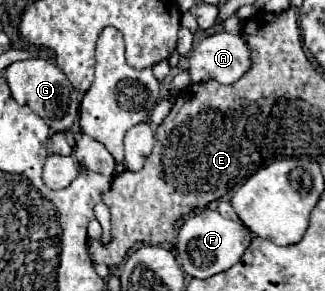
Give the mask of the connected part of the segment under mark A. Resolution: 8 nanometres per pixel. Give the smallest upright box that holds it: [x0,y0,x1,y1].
[189,32,251,84]

